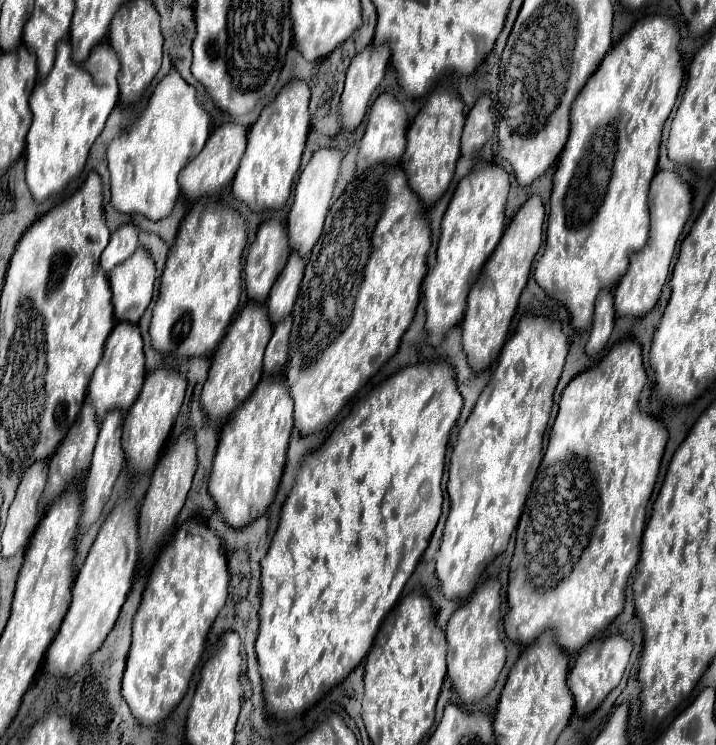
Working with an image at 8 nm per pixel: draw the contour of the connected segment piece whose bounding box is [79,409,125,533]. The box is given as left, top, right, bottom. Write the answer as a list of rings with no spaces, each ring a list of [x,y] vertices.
[[[109,411],[107,417],[103,419],[101,423],[101,431],[99,431],[99,439],[97,439],[97,445],[95,445],[95,453],[93,453],[93,459],[91,459],[91,467],[89,467],[89,473],[87,473],[87,479],[85,479],[85,501],[83,501],[83,513],[81,513],[81,533],[91,527],[99,515],[101,515],[101,509],[103,505],[107,503],[109,495],[111,495],[111,489],[113,489],[113,483],[125,463],[125,455],[123,455],[123,447],[121,447],[121,425],[123,425],[123,411]]]

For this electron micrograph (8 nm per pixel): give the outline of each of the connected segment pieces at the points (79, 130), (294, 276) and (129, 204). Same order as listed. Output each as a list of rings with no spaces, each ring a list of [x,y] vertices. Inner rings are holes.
[[[67,39],[57,45],[53,71],[35,85],[29,97],[33,123],[29,127],[25,147],[25,181],[35,201],[43,201],[61,191],[81,173],[93,141],[103,131],[105,121],[119,99],[119,71],[121,67],[117,53],[109,43],[99,43],[93,47],[89,59],[81,65],[71,61],[71,47]]]
[[[291,251],[285,271],[281,271],[281,275],[279,275],[277,283],[273,285],[273,291],[267,299],[267,311],[269,311],[271,323],[277,323],[285,315],[291,313],[297,293],[299,293],[301,279],[303,279],[305,263],[307,263],[305,257],[301,257],[297,251]]]
[[[171,69],[155,87],[153,95],[147,101],[147,107],[143,113],[135,119],[131,127],[127,127],[121,135],[117,135],[109,147],[107,147],[107,161],[109,161],[109,173],[111,173],[111,203],[121,213],[139,213],[145,215],[151,221],[161,221],[171,215],[179,195],[179,173],[181,169],[201,153],[207,137],[209,137],[209,113],[201,107],[195,95],[195,87],[187,85],[181,75]]]

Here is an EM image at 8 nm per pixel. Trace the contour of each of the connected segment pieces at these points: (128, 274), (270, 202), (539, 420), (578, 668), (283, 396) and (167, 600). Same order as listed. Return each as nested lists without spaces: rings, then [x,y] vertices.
[[[137,247],[133,257],[119,263],[109,273],[113,291],[115,319],[139,323],[141,315],[151,303],[155,283],[155,263],[145,247]]]
[[[289,81],[273,103],[263,107],[257,123],[249,129],[249,141],[241,165],[233,179],[233,195],[253,211],[281,209],[289,195],[295,173],[301,165],[305,139],[309,133],[309,87],[305,81]]]
[[[531,313],[523,315],[517,323],[513,337],[509,337],[507,343],[503,345],[503,351],[499,355],[499,363],[497,363],[497,369],[493,371],[491,381],[483,389],[467,423],[459,431],[457,445],[451,453],[449,483],[447,483],[451,511],[445,523],[441,549],[437,553],[437,569],[435,569],[441,581],[441,591],[449,599],[467,597],[473,591],[485,565],[505,551],[507,541],[513,529],[517,527],[527,493],[531,489],[537,467],[541,463],[543,433],[549,423],[553,393],[561,377],[567,351],[569,351],[569,339],[561,331],[561,323],[557,319],[547,319],[547,317],[531,315]]]
[[[623,635],[593,639],[579,651],[577,661],[569,673],[569,689],[575,697],[575,713],[579,717],[591,715],[599,707],[599,703],[611,693],[611,689],[619,685],[625,673],[625,667],[629,663],[629,655],[631,655],[631,641],[627,641]]]
[[[283,375],[263,377],[255,391],[245,399],[221,431],[219,447],[209,477],[209,493],[215,499],[225,523],[243,527],[263,515],[275,499],[283,475],[289,433],[293,427],[293,399]]]
[[[195,519],[185,521],[175,531],[173,539],[159,553],[151,569],[147,587],[143,591],[139,611],[133,619],[133,643],[129,649],[127,667],[123,675],[123,697],[133,717],[137,719],[137,723],[141,725],[159,723],[171,713],[175,705],[179,705],[179,701],[187,693],[191,675],[205,649],[205,637],[209,633],[209,627],[213,625],[221,607],[225,605],[227,587],[229,587],[227,557],[225,557],[225,549],[219,537],[203,521],[195,521]]]

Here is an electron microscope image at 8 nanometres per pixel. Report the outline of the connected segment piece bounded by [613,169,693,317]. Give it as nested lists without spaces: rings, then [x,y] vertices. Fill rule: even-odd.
[[[659,169],[649,187],[649,217],[651,217],[651,231],[645,247],[631,255],[631,263],[627,273],[619,279],[615,287],[615,313],[629,315],[629,317],[643,317],[647,315],[661,297],[663,283],[669,273],[669,265],[675,253],[677,239],[691,215],[691,187],[673,171]]]

